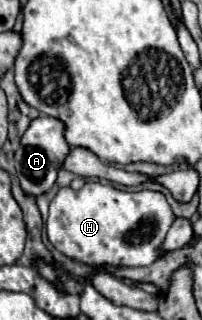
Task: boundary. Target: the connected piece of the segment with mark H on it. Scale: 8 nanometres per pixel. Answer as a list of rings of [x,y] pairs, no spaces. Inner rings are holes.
[[[86,182],[80,190],[60,188],[50,202],[46,234],[50,244],[64,256],[92,266],[148,266],[158,258],[160,244],[174,222],[166,198],[158,192],[124,192],[110,184]]]

